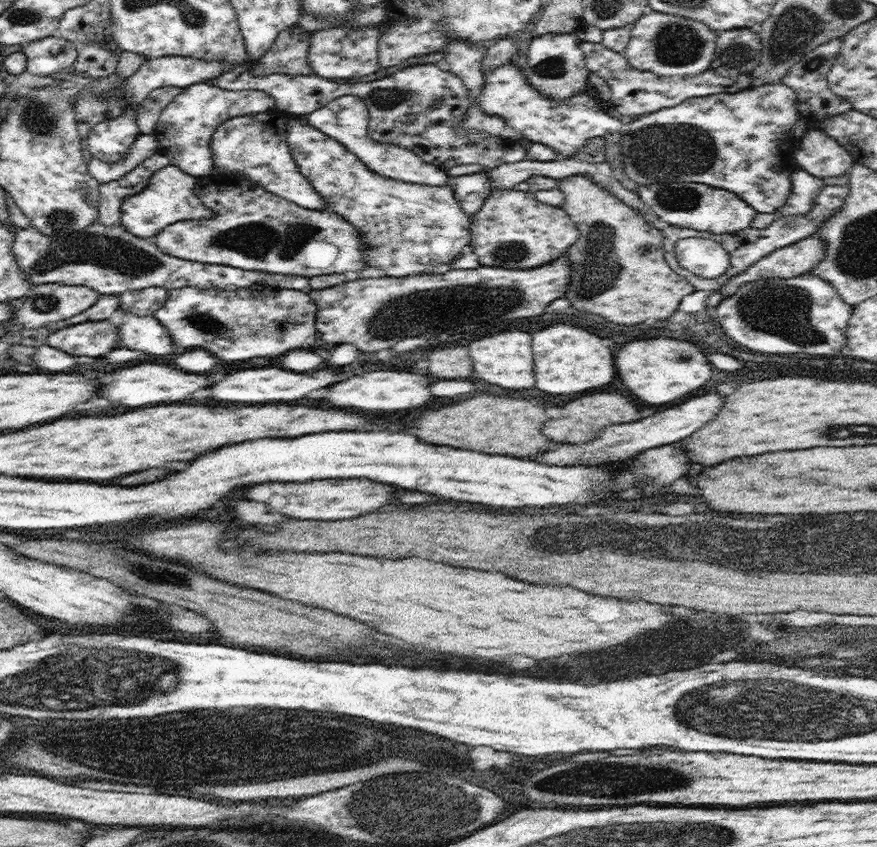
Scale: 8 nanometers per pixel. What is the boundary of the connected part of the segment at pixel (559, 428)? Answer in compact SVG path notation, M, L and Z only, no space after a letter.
M602 392L602 394L582 396L582 398L576 398L576 400L568 402L568 404L564 404L562 406L562 416L556 418L556 420L546 420L542 432L544 432L544 436L548 436L550 440L556 440L556 442L582 444L582 442L588 442L590 438L594 438L608 424L634 422L638 418L640 418L638 408L634 404L630 404L624 396Z

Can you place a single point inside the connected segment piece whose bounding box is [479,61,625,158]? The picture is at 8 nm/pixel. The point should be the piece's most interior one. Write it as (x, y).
(565, 126)

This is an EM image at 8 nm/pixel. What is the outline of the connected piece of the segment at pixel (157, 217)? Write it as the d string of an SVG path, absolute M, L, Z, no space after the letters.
M169 164L160 168L152 174L148 186L142 192L124 198L120 214L122 226L139 238L153 240L160 231L179 220L212 218L212 209L196 196L195 184L196 176L182 172L177 166Z

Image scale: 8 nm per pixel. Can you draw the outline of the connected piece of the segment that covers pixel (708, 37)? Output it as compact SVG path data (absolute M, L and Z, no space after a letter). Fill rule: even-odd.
M647 10L630 30L631 38L624 54L632 68L676 80L704 72L714 60L719 32L712 31L699 20Z

